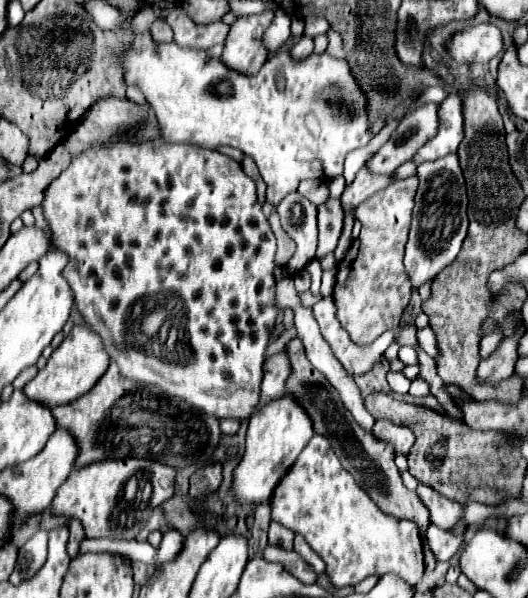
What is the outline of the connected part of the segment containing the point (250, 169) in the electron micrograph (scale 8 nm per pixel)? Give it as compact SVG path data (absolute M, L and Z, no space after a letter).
M246 156L246 158L242 160L242 168L244 168L244 172L254 180L254 184L256 184L256 188L258 188L258 202L264 204L264 200L266 200L266 184L264 184L264 180L262 180L262 176L260 176L254 160L250 160L250 158Z

